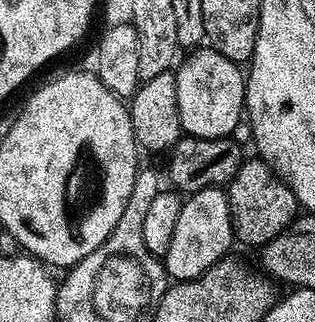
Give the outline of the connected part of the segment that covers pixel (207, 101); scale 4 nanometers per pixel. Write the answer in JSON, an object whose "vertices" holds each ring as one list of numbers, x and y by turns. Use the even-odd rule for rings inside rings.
{"vertices":[[211,47,199,48,190,56,194,57,175,70,181,130,190,137,231,137,246,109,246,77,241,66]]}

